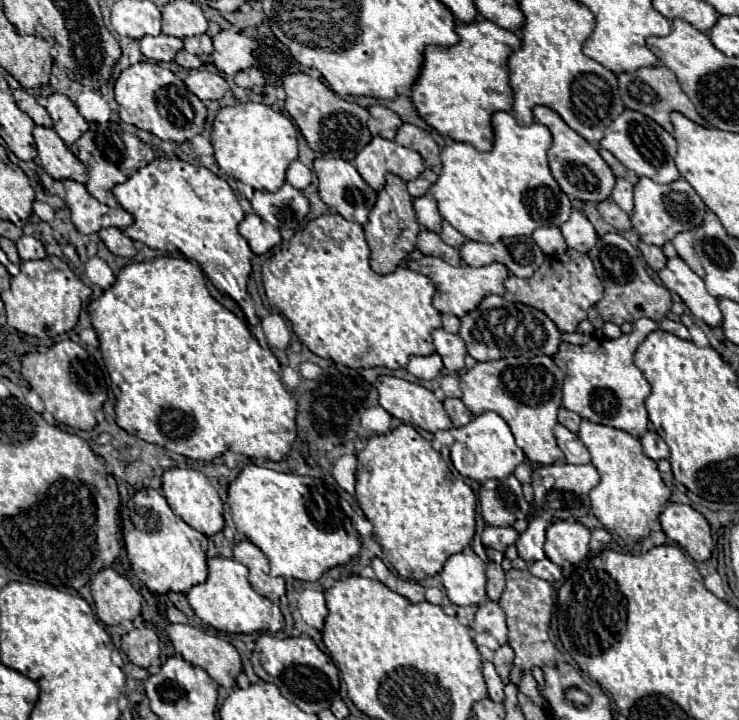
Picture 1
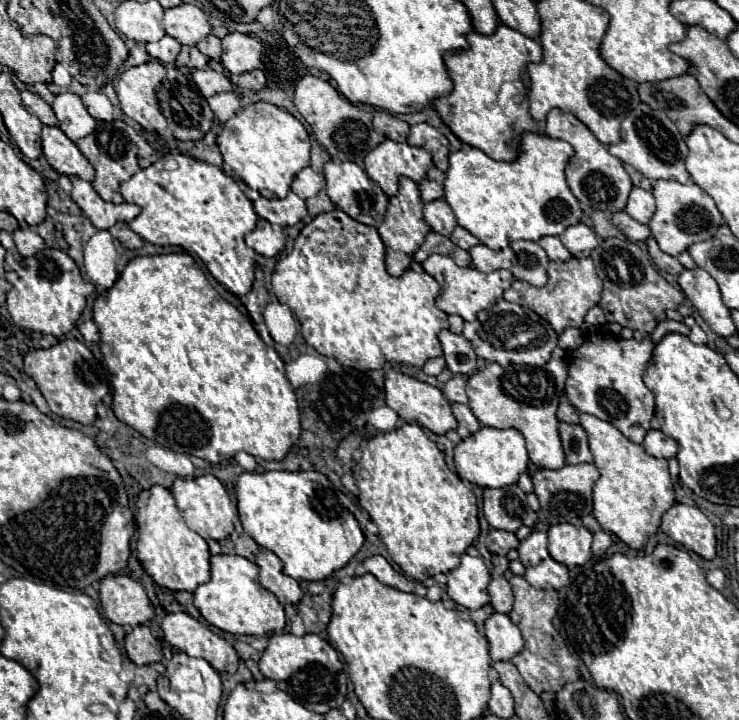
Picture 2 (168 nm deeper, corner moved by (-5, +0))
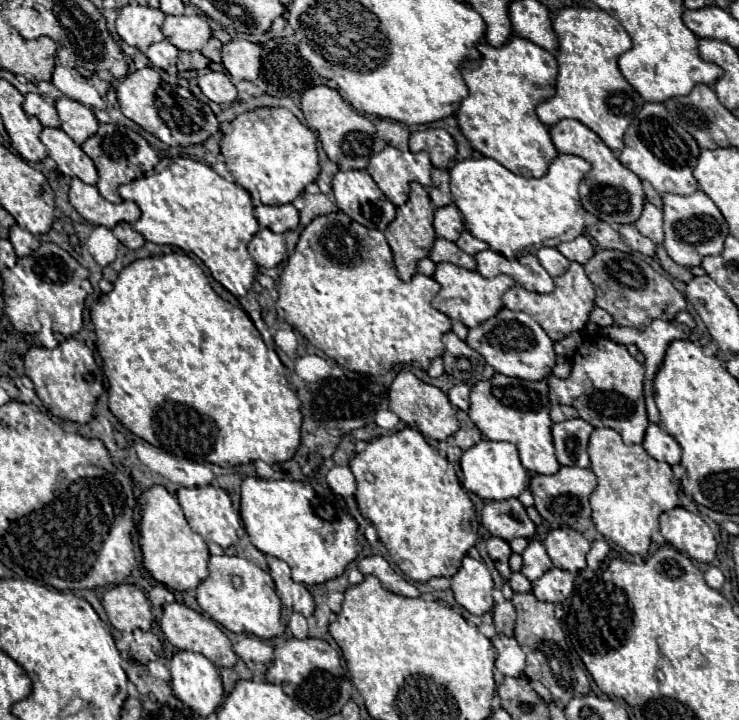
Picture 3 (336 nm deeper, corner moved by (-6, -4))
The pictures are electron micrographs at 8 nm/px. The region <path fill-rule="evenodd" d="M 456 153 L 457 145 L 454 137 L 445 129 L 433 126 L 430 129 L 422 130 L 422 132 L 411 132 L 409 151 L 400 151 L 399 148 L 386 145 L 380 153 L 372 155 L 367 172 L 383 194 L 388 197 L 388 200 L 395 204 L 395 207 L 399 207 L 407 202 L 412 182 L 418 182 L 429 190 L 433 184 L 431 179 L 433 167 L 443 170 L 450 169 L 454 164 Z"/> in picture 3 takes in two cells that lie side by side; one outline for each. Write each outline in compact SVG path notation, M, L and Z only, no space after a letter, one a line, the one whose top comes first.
M433 126L422 132L411 132L409 151L412 153L427 152L433 167L446 170L454 164L457 145L449 132Z
M386 145L380 153L372 155L367 172L395 207L407 202L412 182L420 183L427 190L433 184L432 161L423 151L412 153Z

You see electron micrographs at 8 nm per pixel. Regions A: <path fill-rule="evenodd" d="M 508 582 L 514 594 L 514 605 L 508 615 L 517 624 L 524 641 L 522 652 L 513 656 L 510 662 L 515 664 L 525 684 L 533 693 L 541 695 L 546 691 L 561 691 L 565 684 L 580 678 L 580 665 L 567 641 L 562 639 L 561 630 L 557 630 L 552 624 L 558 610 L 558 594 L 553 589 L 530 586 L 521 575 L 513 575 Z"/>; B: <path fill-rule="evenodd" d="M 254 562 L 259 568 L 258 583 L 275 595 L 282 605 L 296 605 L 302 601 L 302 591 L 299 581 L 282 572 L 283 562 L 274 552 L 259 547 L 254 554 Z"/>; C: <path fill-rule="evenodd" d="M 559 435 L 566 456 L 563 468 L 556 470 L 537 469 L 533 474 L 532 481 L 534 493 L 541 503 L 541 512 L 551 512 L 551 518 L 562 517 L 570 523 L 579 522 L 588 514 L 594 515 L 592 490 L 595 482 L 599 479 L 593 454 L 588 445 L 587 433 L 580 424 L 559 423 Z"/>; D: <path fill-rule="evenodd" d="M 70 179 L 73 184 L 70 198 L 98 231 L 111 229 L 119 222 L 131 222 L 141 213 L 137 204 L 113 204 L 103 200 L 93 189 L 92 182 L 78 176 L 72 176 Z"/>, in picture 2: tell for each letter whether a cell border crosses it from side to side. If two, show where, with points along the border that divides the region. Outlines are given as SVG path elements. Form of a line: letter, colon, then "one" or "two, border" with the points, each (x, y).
A: one
B: one
C: two, border (566, 463), (580, 462), (593, 463)
D: one

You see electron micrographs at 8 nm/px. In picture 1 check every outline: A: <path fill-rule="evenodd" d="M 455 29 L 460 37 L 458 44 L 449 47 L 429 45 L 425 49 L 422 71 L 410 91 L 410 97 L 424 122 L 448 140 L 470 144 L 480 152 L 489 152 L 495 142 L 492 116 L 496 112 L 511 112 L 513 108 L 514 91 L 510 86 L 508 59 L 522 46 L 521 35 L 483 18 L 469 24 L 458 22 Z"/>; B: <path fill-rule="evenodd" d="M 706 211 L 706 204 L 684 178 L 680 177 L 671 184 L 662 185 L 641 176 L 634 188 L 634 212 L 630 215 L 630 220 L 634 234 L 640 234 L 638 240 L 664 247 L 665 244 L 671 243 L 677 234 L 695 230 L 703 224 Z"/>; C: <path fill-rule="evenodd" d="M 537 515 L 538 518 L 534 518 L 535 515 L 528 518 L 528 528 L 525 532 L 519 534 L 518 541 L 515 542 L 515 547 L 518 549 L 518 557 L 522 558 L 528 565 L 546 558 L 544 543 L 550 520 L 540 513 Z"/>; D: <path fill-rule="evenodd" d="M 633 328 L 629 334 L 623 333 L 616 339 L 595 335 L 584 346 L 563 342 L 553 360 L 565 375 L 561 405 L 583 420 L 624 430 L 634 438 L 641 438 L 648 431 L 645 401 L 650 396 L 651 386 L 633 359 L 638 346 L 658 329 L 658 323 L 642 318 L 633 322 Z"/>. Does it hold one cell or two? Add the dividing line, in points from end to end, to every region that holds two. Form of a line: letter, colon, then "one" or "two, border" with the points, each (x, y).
A: one
B: one
C: one
D: one

